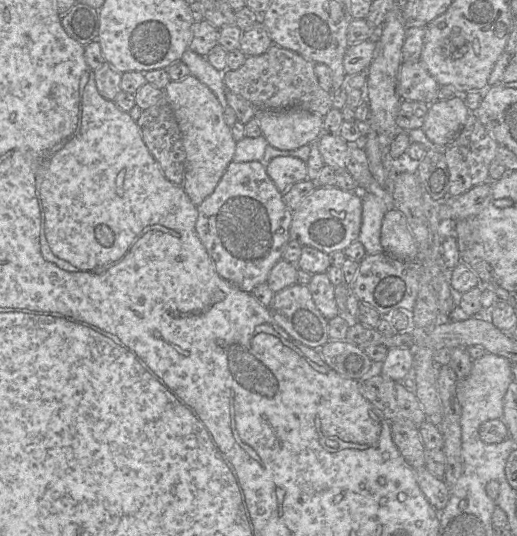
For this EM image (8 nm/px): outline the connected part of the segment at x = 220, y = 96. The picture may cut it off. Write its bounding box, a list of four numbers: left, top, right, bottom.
[180,49,228,110]

